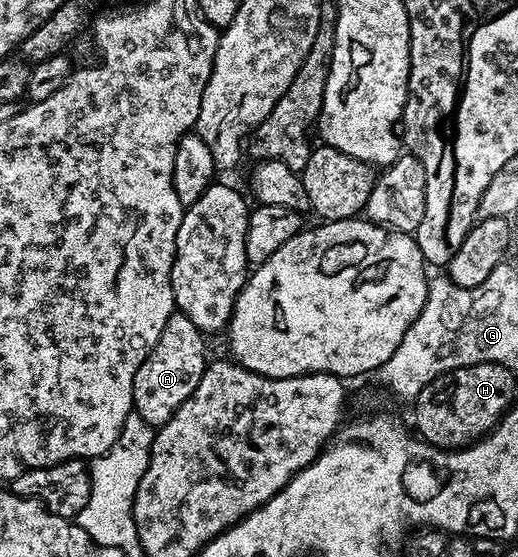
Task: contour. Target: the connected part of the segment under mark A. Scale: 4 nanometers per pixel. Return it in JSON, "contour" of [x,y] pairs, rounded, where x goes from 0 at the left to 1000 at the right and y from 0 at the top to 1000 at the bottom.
{"contour":[[[344,557],[330,562],[326,578],[319,578],[319,592],[311,592],[311,607],[303,607],[303,621],[288,628],[280,650],[264,657],[264,671],[257,671],[257,740],[270,747],[282,761],[307,770],[322,761],[334,743],[380,700],[380,686],[388,686],[388,671],[403,652],[396,598],[355,560]]]}

